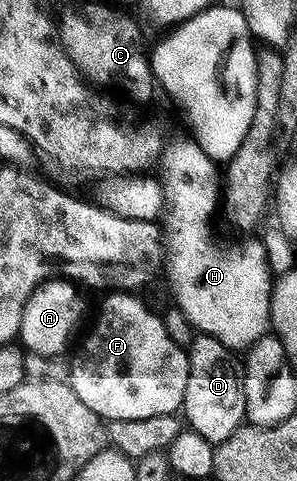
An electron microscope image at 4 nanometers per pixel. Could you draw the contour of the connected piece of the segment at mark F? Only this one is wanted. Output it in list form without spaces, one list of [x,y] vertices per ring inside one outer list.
[[[113,291],[102,297],[105,298],[101,301],[101,310],[69,365],[69,386],[87,407],[91,407],[91,411],[95,411],[95,415],[106,422],[176,414],[182,408],[187,388],[189,358],[186,350],[172,341],[162,318],[153,314],[137,295],[129,291]]]

